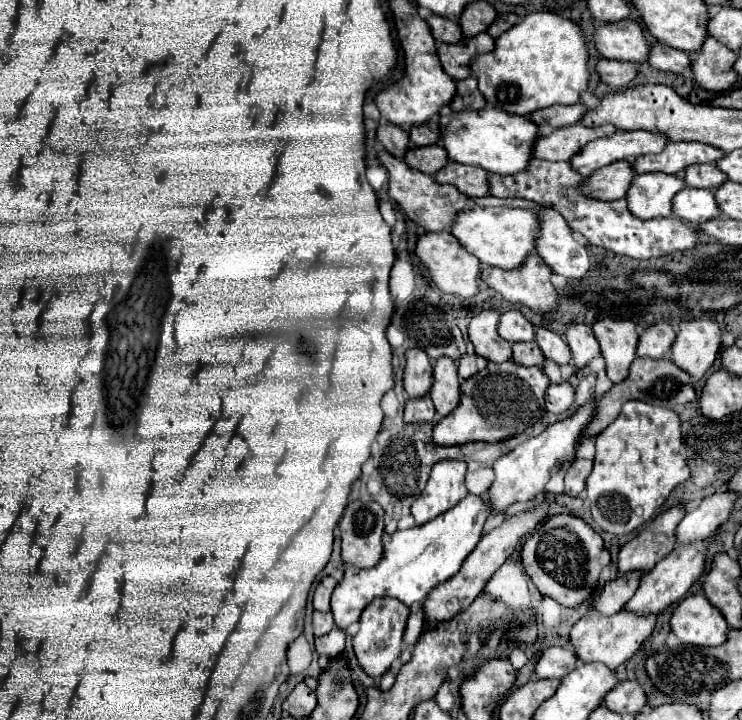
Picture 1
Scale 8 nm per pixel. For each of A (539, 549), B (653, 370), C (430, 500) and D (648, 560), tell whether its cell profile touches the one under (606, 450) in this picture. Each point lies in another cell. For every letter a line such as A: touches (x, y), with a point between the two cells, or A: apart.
A: touches (597, 529)
B: touches (635, 400)
C: apart
D: touches (650, 520)

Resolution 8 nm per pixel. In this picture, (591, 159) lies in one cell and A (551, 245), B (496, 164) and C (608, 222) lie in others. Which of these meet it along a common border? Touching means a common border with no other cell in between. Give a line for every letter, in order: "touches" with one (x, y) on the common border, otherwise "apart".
A: apart
B: apart
C: touches (576, 170)

